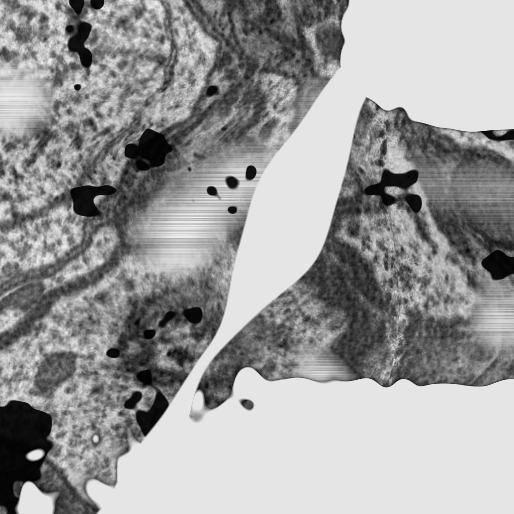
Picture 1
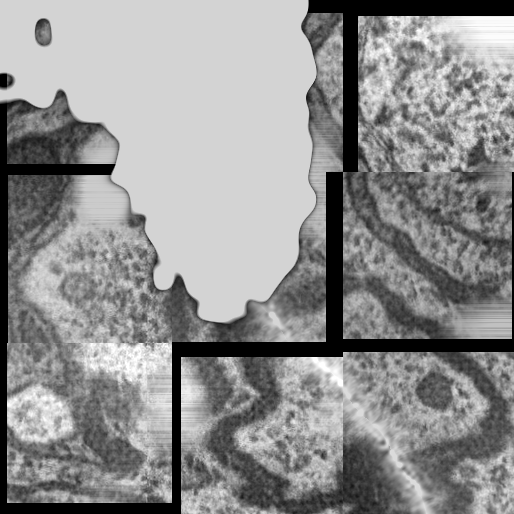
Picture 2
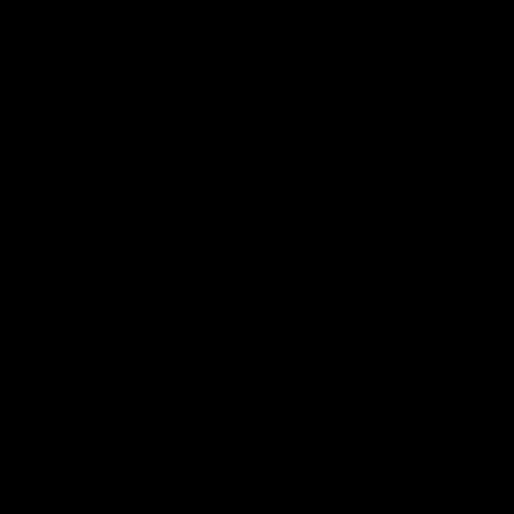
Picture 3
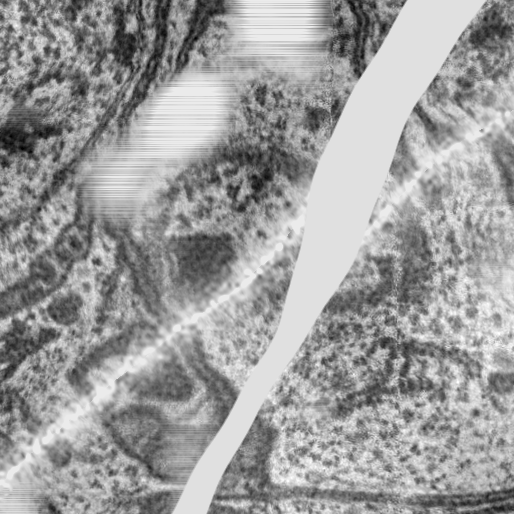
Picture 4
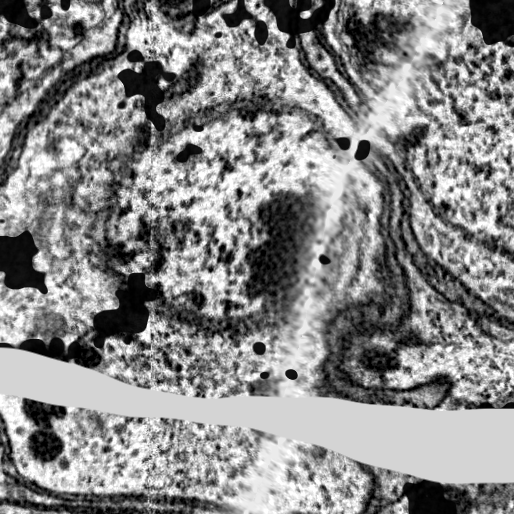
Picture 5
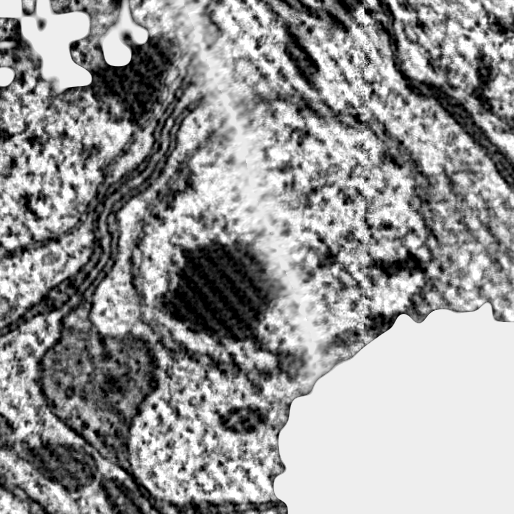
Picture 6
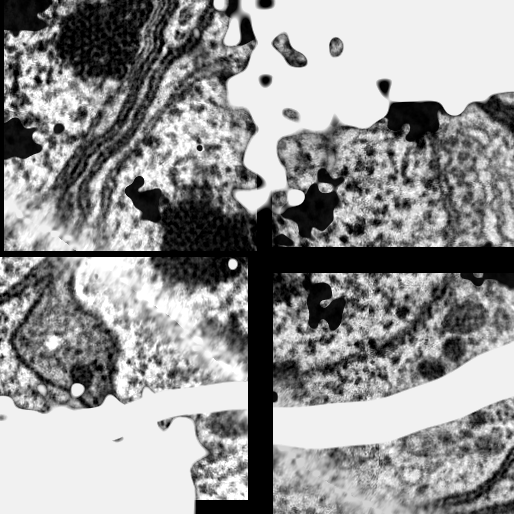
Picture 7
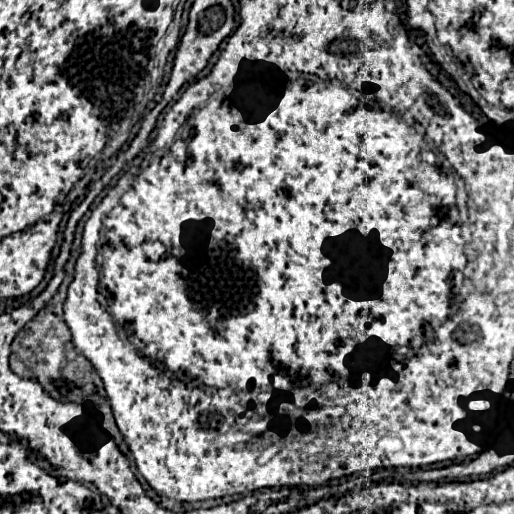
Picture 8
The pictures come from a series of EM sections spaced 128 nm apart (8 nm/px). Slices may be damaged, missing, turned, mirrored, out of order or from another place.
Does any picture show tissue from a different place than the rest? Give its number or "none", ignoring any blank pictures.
none

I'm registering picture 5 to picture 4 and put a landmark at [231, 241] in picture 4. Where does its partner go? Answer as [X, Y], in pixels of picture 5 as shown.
[263, 209]

